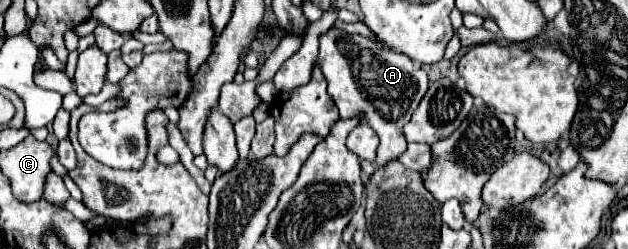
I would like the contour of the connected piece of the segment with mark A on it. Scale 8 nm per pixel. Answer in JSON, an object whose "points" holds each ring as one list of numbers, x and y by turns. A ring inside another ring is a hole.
{"points":[[329,28,319,36,317,64,329,82,329,94,333,96,339,116,353,118,363,114,367,124,377,132,381,144,375,164,389,164,407,150,403,126,411,120,423,94,427,92,427,74,405,54,379,48,365,36,347,34,339,28]]}

